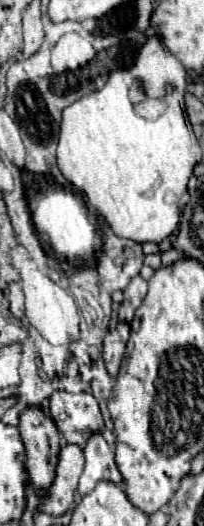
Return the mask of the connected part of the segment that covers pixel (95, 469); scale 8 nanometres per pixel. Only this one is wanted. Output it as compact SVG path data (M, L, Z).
M96 434L88 440L84 448L84 458L86 458L86 464L78 484L80 496L86 496L88 492L92 492L92 488L102 480L122 484L122 474L114 462L114 450L112 446L108 446L102 434Z

